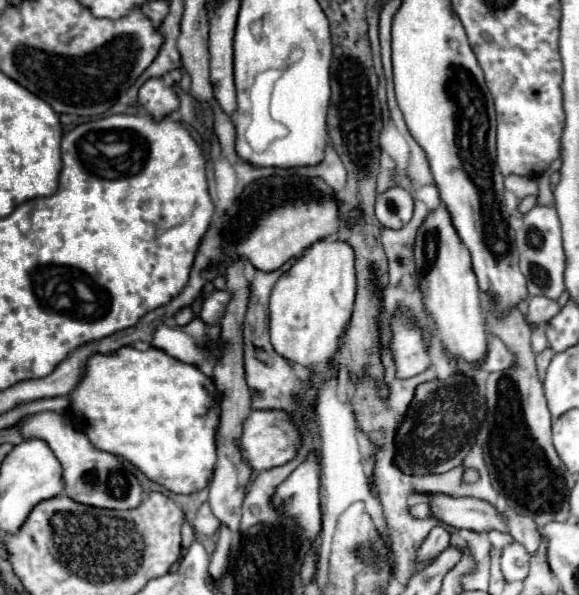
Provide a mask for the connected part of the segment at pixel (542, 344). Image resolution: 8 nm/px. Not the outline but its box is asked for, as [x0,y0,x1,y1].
[531,327,547,355]

